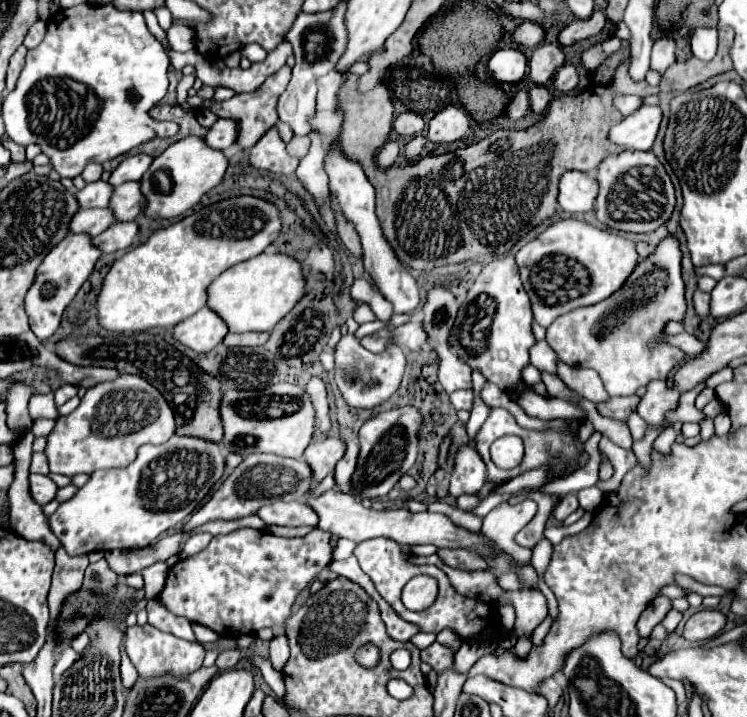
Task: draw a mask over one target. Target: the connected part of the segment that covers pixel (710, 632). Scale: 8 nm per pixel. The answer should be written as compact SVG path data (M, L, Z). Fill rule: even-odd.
M701 610L685 622L683 638L693 644L707 642L707 640L719 636L723 626L725 626L725 616L719 610Z

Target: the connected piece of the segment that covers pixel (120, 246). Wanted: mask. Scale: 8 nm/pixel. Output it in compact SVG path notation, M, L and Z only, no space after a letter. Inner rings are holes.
M115 222L105 232L95 236L91 242L105 254L125 250L137 238L137 224L135 222Z

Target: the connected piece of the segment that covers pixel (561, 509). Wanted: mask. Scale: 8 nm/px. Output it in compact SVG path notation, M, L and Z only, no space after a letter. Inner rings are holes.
M563 494L559 496L559 502L555 506L555 516L559 522L565 520L565 516L569 516L571 512L575 512L575 508L579 508L579 502L577 502L577 494Z

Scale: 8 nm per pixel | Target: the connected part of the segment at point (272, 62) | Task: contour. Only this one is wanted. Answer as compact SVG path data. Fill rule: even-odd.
M281 42L275 50L267 52L267 58L263 62L253 62L251 68L215 68L205 56L201 56L195 48L189 52L169 52L169 60L175 70L181 70L183 66L191 64L197 70L197 78L203 84L211 84L213 88L217 86L227 86L235 90L237 94L241 92L253 92L257 90L267 76L275 74L281 66L285 66L287 56L291 54L291 44Z

